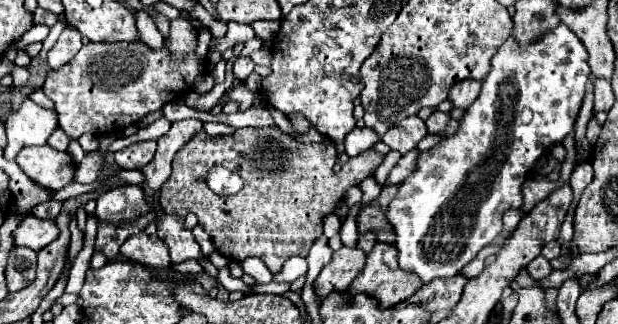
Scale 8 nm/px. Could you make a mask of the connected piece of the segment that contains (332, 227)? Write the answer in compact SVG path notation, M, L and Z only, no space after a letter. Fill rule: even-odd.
M329 214L327 216L327 222L323 224L325 226L325 236L327 238L333 238L333 236L337 236L339 234L339 228L341 228L341 220L339 220L339 216L337 214Z

